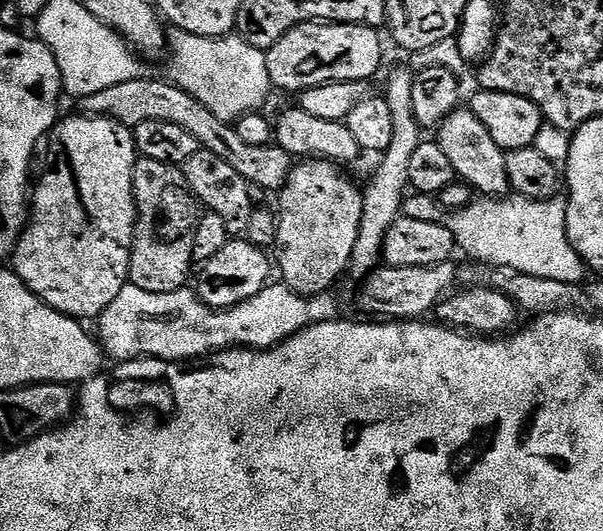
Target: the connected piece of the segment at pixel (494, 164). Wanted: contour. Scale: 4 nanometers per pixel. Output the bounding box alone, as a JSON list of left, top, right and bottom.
[436,108,510,196]

